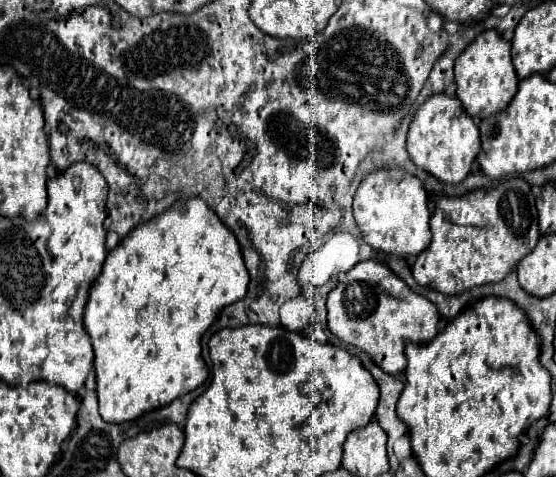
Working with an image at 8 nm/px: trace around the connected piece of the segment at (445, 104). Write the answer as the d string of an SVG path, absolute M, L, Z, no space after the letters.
M435 94L421 104L407 134L407 152L413 164L447 184L459 184L467 178L479 146L481 140L475 120L463 110L457 98L449 98L445 94Z

